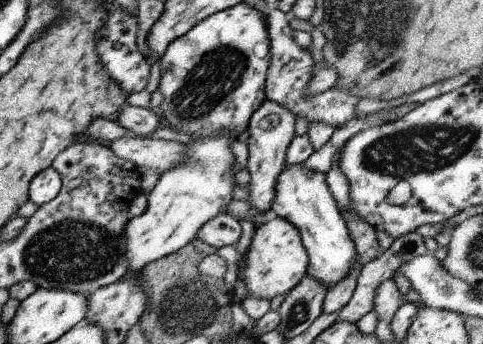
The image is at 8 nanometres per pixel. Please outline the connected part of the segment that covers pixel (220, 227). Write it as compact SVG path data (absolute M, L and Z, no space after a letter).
M219 212L199 227L195 238L217 249L223 245L233 244L234 246L240 233L241 226L238 221L225 212Z

